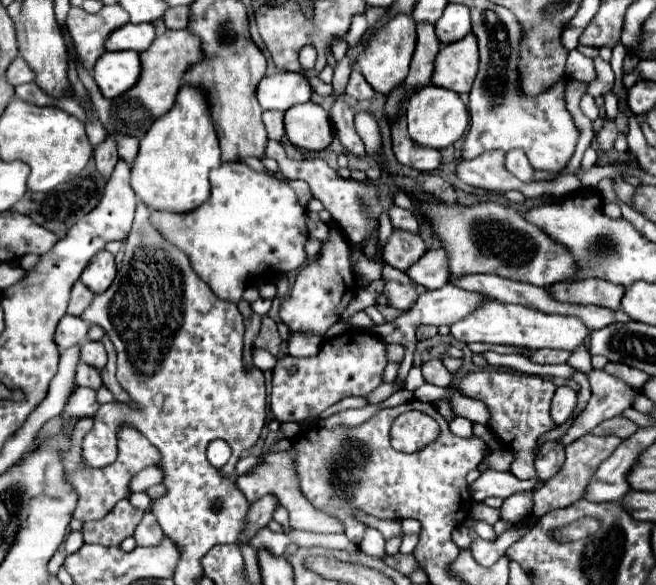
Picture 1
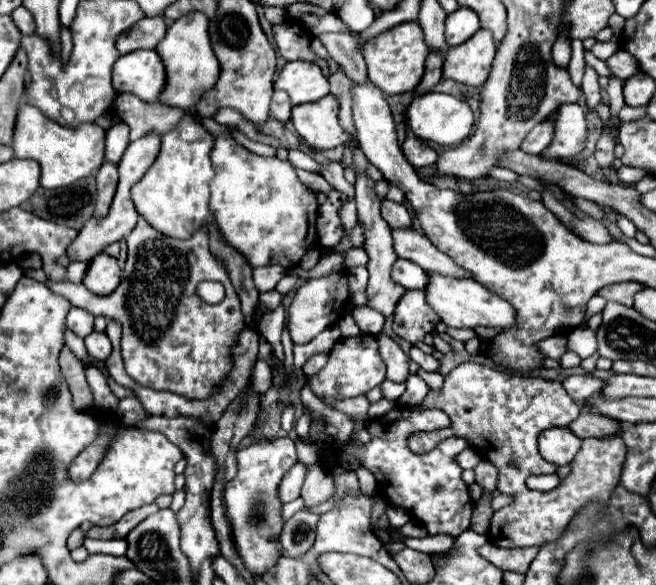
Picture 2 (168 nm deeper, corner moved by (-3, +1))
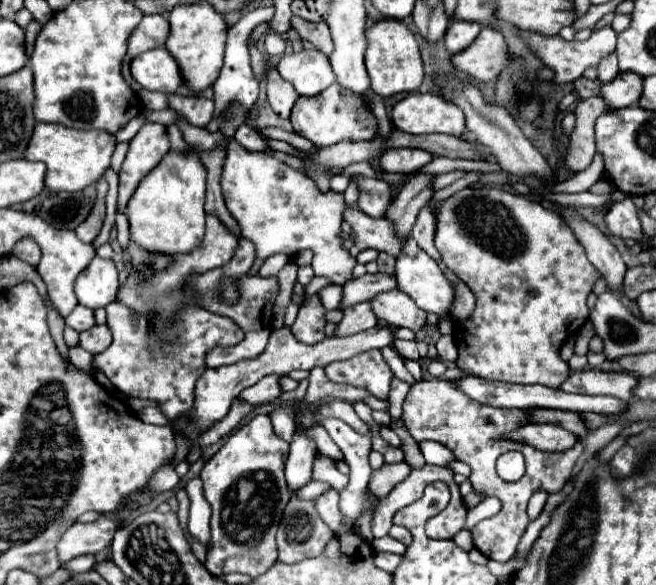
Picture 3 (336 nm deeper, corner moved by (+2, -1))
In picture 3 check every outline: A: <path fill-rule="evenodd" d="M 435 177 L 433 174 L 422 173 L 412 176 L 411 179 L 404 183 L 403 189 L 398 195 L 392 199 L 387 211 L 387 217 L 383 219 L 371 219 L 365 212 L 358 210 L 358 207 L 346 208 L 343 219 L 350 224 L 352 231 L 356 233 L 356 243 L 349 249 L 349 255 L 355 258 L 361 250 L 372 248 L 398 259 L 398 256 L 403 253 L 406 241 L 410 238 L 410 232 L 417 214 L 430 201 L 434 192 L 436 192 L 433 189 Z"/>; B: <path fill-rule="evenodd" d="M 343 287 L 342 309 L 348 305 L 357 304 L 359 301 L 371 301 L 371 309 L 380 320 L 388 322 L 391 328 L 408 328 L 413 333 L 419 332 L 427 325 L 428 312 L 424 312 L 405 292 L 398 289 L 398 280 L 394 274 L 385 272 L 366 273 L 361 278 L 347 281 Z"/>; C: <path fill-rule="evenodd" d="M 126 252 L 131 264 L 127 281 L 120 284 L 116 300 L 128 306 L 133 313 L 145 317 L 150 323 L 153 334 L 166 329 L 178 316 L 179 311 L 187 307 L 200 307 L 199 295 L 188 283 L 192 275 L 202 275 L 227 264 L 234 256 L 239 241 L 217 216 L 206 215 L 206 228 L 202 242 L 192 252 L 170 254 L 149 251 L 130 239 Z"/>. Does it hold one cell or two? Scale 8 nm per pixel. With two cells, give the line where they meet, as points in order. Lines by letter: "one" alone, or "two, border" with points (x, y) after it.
A: two, border (385, 217), (396, 226), (399, 233), (408, 237)
B: two, border (397, 288), (383, 291), (370, 300)
C: one

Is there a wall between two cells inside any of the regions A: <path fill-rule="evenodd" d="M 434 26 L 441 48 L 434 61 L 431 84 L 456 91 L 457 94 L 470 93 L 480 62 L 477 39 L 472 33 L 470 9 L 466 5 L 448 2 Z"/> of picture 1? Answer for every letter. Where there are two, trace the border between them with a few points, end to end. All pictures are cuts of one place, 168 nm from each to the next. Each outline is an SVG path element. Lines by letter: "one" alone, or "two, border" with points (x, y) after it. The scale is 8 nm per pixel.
A: two, border (471, 32), (468, 32), (458, 40), (441, 45)

